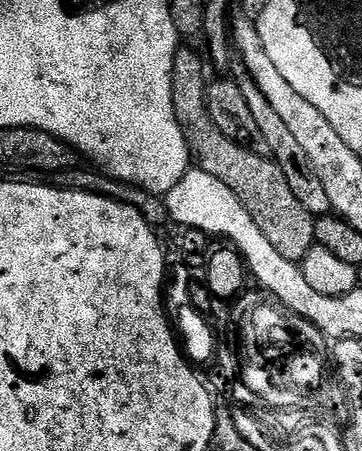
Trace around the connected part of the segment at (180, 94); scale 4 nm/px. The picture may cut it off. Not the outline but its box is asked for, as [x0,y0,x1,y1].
[172,47,316,262]

